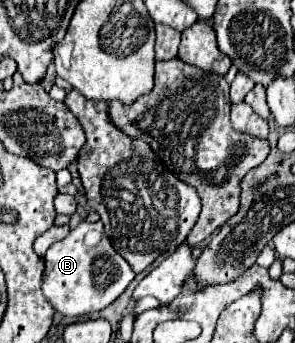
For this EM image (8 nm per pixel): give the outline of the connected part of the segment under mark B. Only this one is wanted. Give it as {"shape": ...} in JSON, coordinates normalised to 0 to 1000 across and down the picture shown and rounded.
{"shape":[[[278,644],[224,697],[169,714],[149,767],[142,854],[156,878],[217,924],[285,924],[359,901],[420,854],[461,802],[434,761],[373,714],[346,644]]]}

